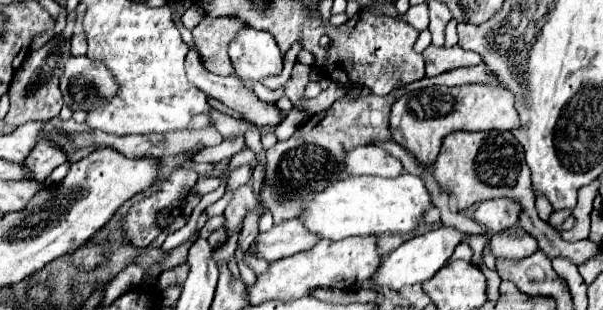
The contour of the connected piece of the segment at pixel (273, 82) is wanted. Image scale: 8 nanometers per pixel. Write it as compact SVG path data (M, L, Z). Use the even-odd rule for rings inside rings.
M283 65L283 73L281 73L279 77L269 77L267 81L263 81L263 85L265 85L267 89L271 89L271 91L283 87L283 85L287 83L287 79L291 77L291 69L293 69L293 65Z

